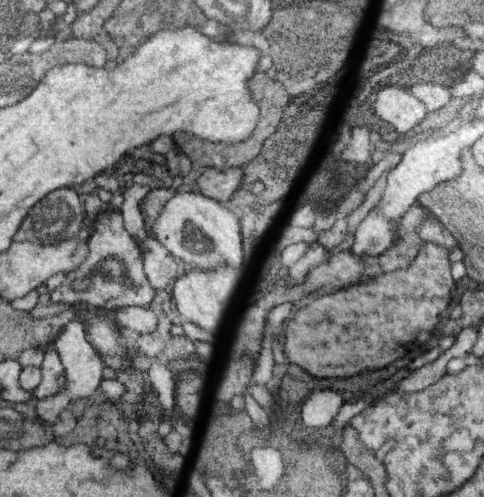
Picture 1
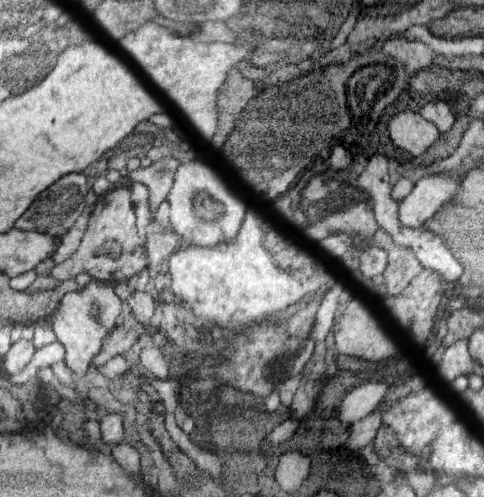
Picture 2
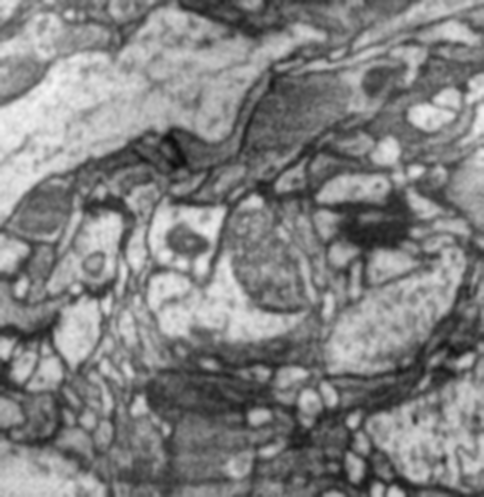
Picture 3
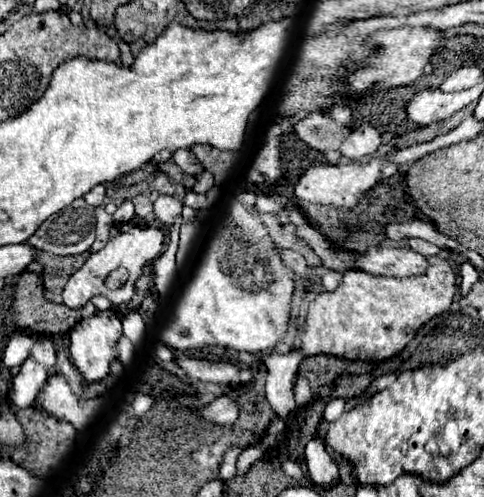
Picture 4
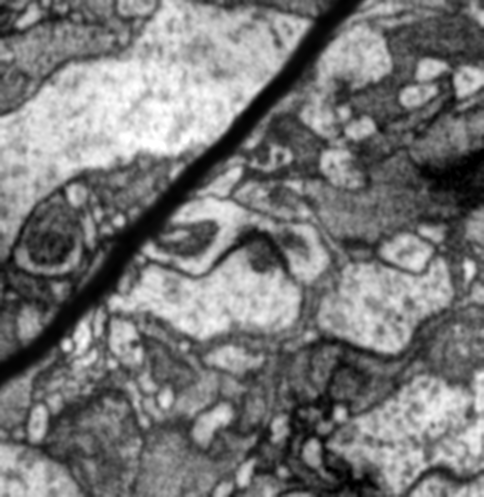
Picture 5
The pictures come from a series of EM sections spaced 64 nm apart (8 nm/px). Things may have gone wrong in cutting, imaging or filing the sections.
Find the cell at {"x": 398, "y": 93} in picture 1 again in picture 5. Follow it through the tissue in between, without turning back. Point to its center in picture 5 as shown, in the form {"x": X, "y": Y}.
{"x": 415, "y": 96}

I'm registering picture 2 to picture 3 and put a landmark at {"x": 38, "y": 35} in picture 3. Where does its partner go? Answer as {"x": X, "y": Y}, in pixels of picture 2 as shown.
{"x": 50, "y": 22}

